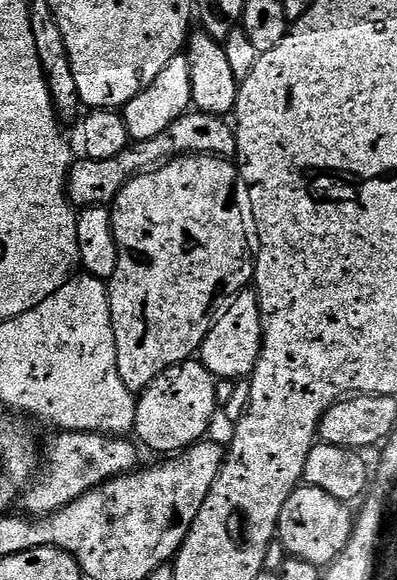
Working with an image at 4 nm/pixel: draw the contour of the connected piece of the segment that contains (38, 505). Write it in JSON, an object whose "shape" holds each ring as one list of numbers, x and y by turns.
{"shape":[[60,431,44,447,44,472,35,476,34,482,23,492,24,507,29,516,45,517,53,515,63,507,70,506,78,501,86,492,102,486,109,479,125,475,137,470,135,442,127,443,124,437,109,437,107,435,95,435,92,431]]}

